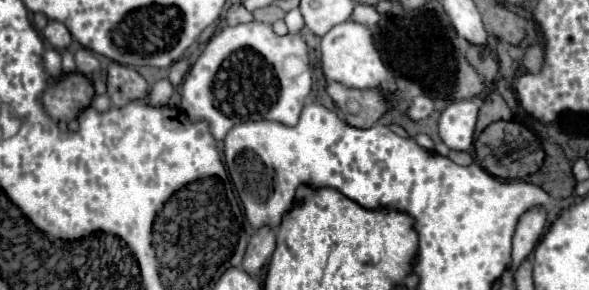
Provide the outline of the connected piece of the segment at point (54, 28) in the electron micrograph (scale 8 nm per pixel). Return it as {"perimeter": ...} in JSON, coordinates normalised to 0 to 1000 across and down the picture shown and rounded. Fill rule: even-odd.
{"perimeter":[[[81,72],[78,100],[75,100],[75,128],[95,169],[112,169],[119,155],[119,141],[122,141],[122,121],[119,121],[115,93],[109,79],[98,79],[98,72]]]}

